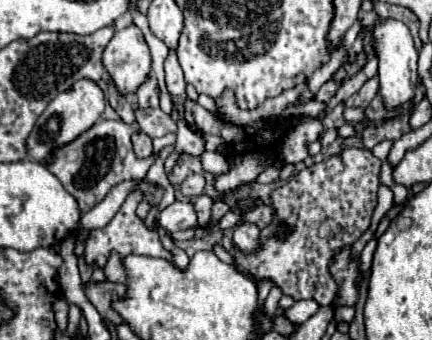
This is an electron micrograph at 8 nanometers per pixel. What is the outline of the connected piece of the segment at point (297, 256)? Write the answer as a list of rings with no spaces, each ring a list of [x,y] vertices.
[[[346,147],[340,155],[328,157],[322,163],[314,163],[312,167],[296,173],[286,185],[272,193],[272,207],[276,209],[274,221],[262,229],[260,233],[260,249],[254,253],[242,253],[234,247],[236,269],[242,273],[250,273],[252,277],[268,277],[272,279],[282,293],[300,299],[314,299],[320,305],[332,305],[336,299],[338,285],[330,273],[330,263],[344,249],[354,245],[370,227],[372,213],[378,203],[378,185],[380,185],[380,165],[382,161],[372,155],[370,149]]]

